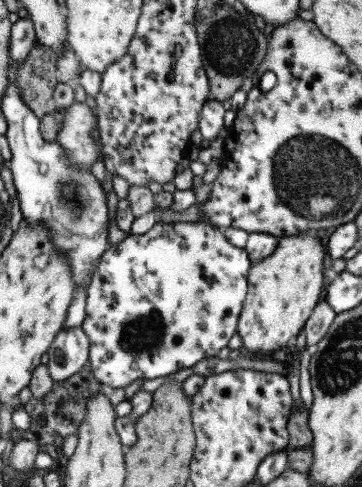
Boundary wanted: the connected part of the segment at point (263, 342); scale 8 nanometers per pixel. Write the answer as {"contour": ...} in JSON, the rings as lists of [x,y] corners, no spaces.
{"contour":[[[306,231],[281,237],[276,249],[268,257],[251,264],[248,291],[239,315],[237,332],[243,346],[250,353],[256,353],[254,357],[268,357],[293,342],[322,299],[327,249],[319,236],[319,232]]]}

